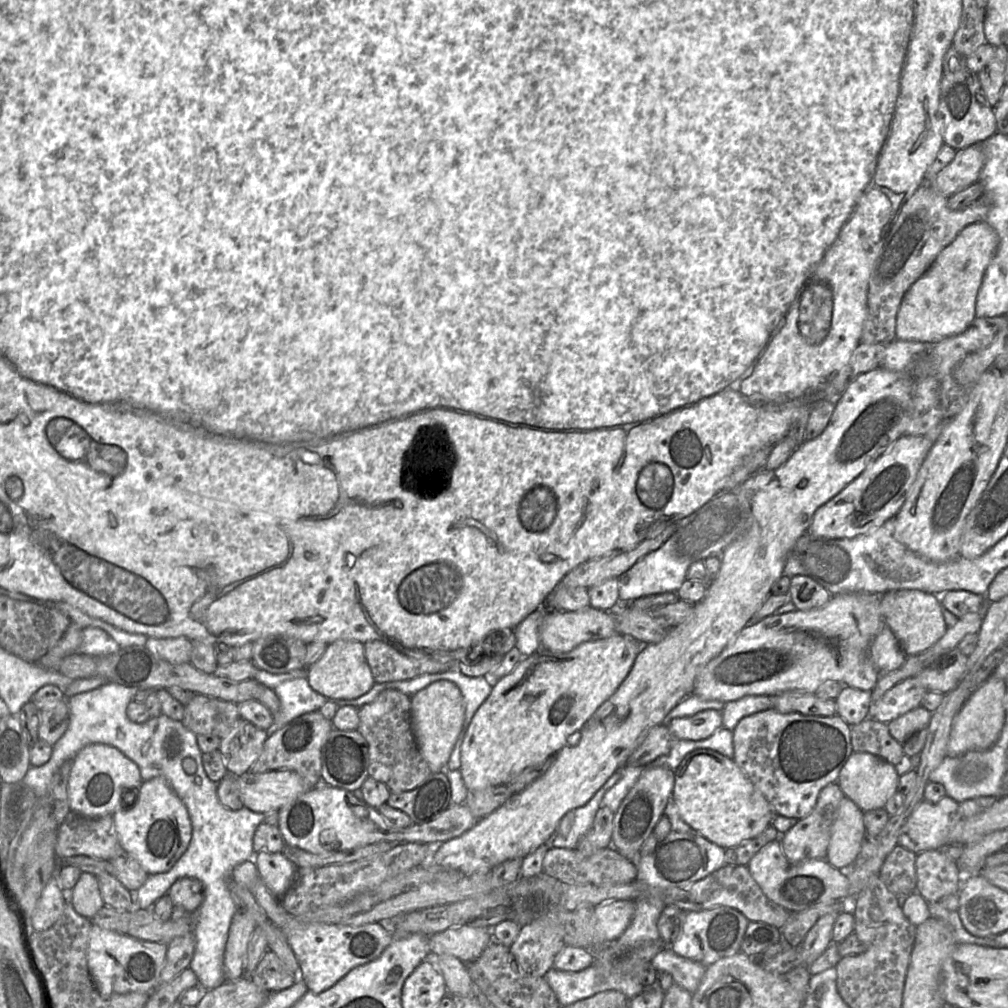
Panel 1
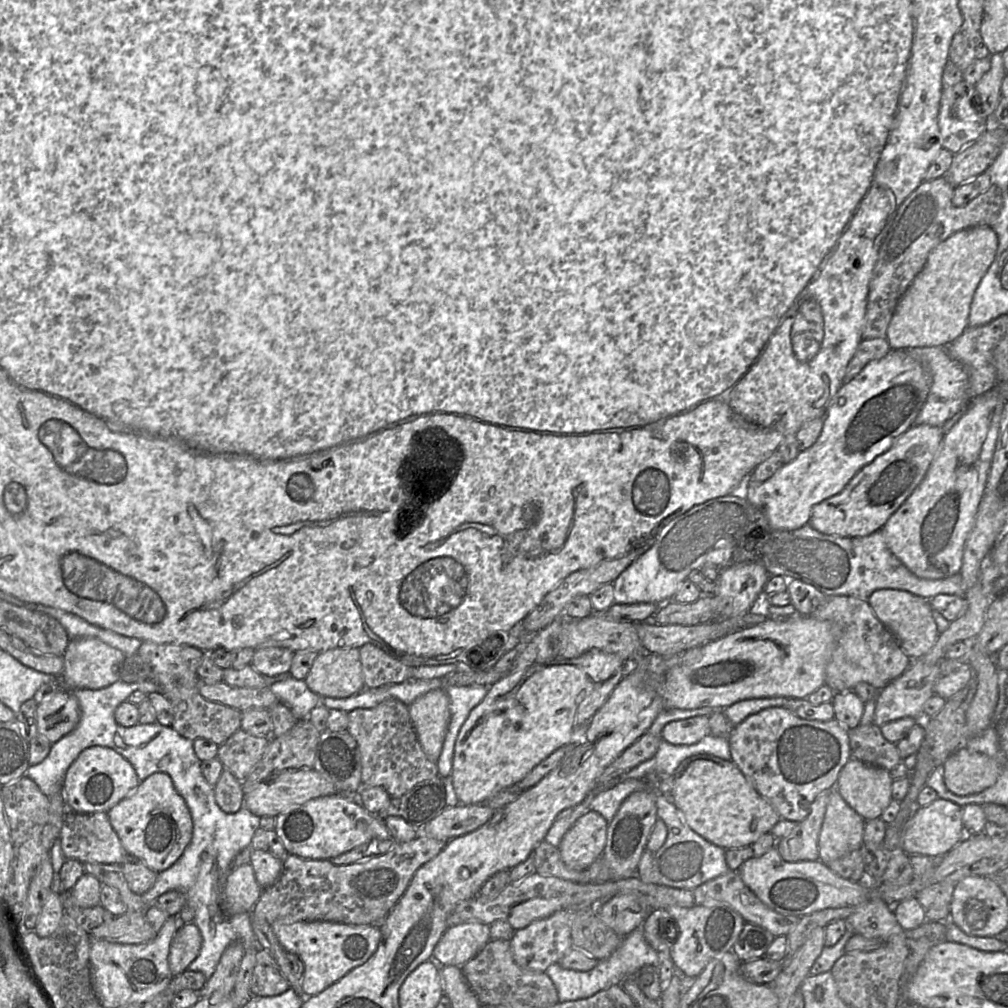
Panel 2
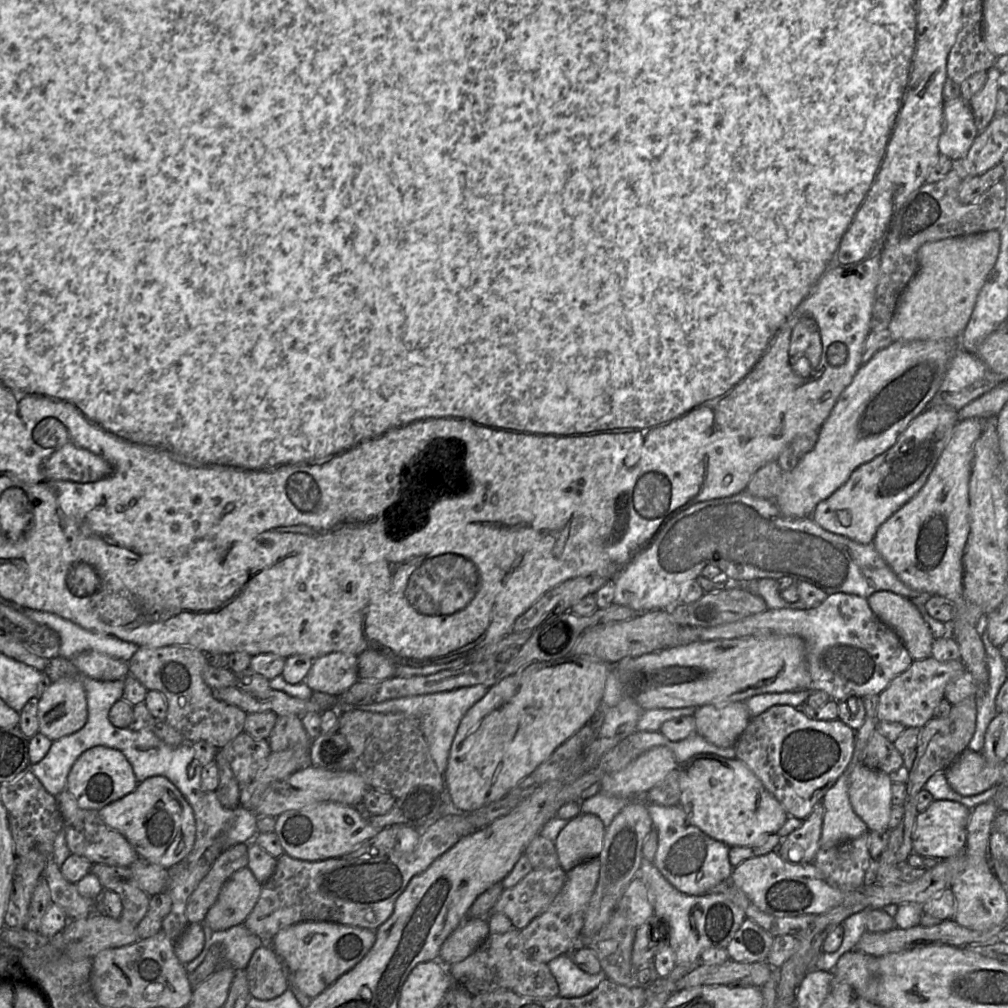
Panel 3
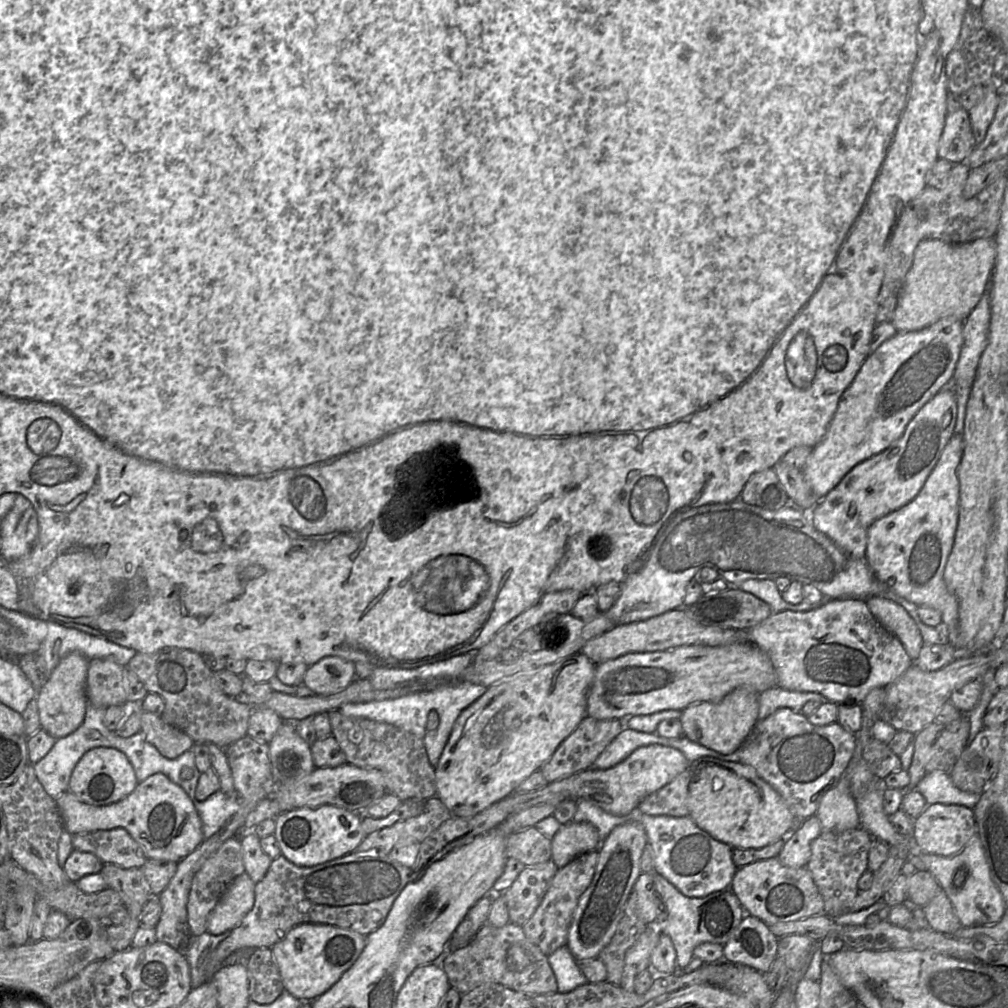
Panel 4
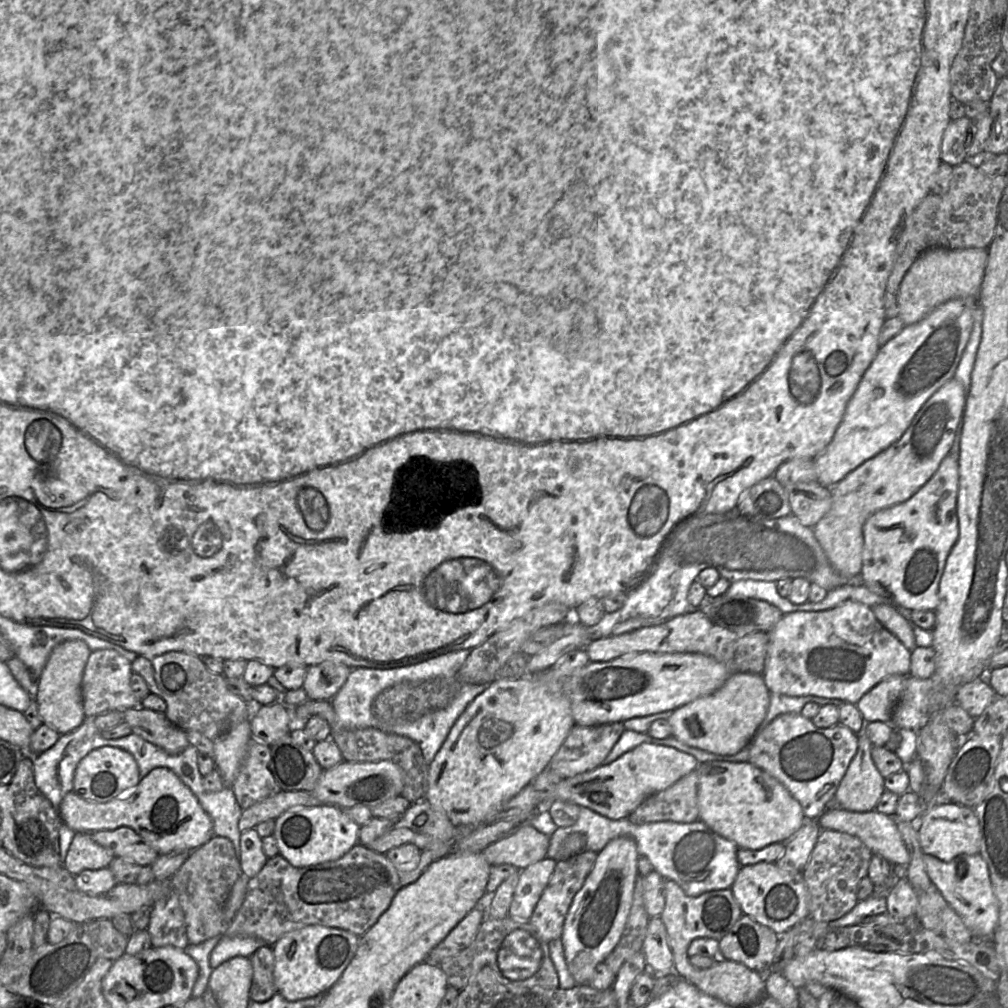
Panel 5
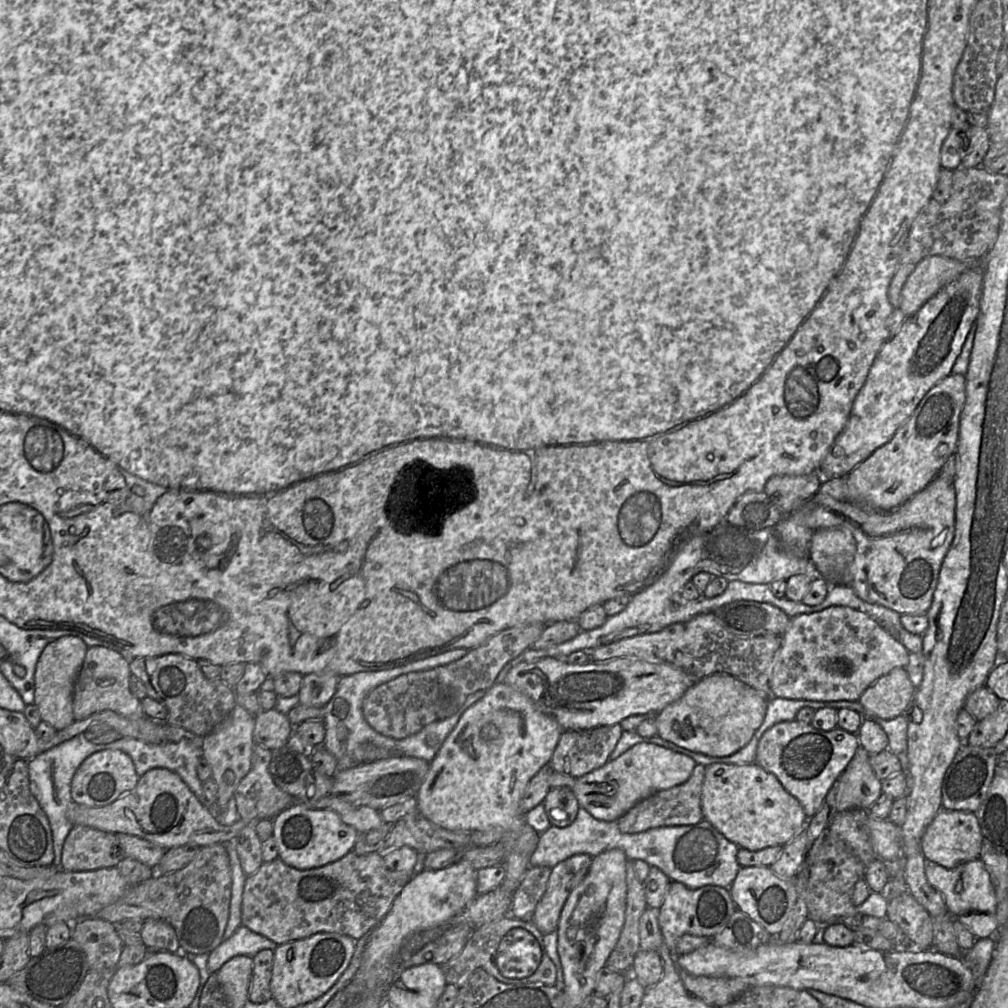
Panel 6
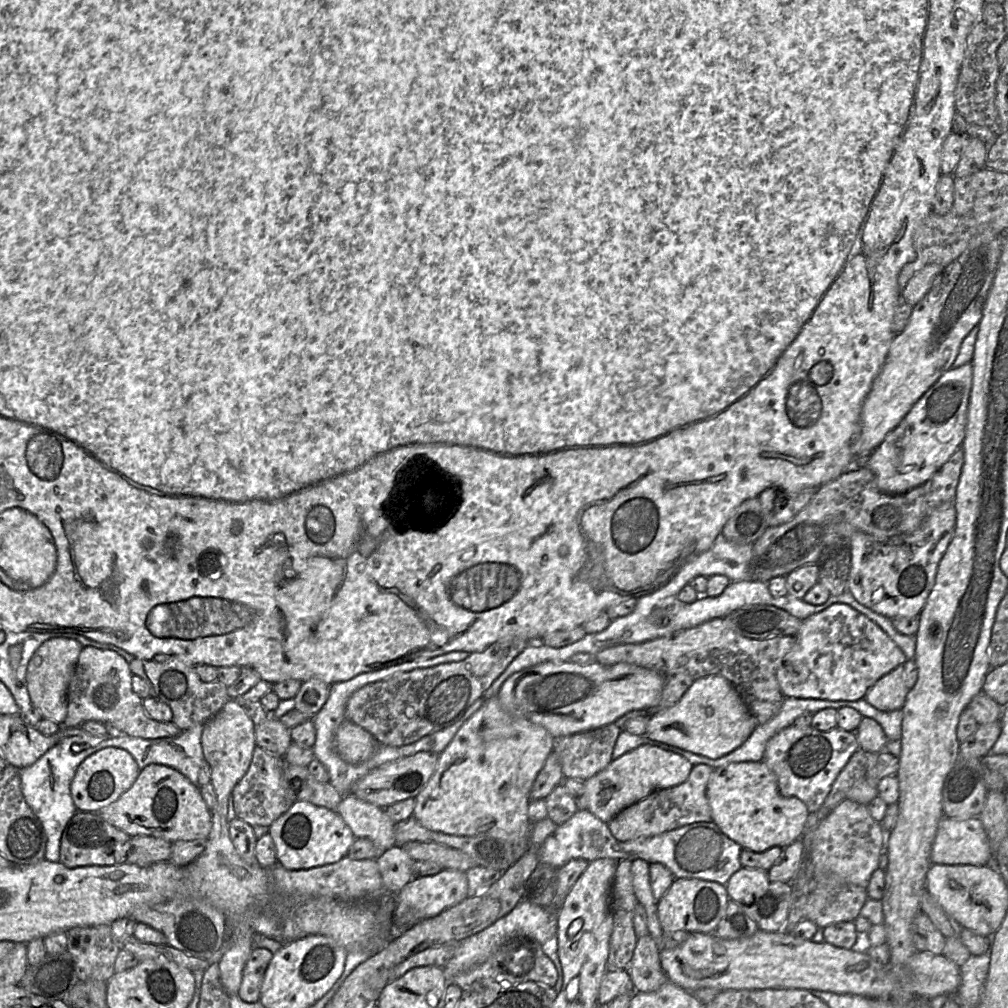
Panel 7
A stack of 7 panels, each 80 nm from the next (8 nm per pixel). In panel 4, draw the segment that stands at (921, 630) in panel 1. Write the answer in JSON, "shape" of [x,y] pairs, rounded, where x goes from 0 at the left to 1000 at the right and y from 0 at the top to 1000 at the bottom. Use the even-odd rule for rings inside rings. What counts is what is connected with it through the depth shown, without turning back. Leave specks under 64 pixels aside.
{"shape":[[[865,591],[859,595],[859,598],[866,611],[892,633],[907,656],[917,641],[917,636],[907,614],[894,600],[885,595]]]}

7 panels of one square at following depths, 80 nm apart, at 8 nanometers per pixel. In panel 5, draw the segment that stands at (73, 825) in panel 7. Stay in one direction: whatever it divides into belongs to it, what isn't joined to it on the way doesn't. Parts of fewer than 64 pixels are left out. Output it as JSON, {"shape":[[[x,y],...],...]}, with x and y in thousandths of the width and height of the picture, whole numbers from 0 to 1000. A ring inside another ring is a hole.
{"shape":[[[74,826],[62,859],[75,869],[83,863],[105,861],[113,851],[112,845],[95,836],[90,826]]]}

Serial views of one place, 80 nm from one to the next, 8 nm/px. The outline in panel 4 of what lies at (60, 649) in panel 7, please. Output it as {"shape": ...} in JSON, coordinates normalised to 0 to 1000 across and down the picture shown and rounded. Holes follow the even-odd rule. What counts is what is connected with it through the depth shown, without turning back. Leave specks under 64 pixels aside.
{"shape":[[[78,647],[63,652],[36,690],[40,720],[55,733],[64,731],[82,717],[86,702],[85,674],[88,654]]]}

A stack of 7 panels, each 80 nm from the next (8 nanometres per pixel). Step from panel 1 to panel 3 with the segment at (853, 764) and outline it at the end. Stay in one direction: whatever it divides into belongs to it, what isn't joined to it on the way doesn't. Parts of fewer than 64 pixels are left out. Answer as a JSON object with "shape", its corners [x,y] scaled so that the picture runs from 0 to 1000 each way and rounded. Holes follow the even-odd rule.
{"shape":[[[849,758],[843,768],[842,794],[847,806],[862,824],[882,825],[884,806],[882,768]]]}

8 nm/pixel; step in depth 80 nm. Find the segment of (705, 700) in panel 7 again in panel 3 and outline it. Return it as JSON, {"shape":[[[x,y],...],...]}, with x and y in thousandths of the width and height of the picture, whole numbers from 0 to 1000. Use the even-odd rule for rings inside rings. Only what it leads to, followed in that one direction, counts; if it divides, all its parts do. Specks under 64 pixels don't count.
{"shape":[[[739,695],[726,696],[719,700],[698,699],[689,704],[688,711],[690,719],[689,727],[714,742],[728,741],[745,713]]]}

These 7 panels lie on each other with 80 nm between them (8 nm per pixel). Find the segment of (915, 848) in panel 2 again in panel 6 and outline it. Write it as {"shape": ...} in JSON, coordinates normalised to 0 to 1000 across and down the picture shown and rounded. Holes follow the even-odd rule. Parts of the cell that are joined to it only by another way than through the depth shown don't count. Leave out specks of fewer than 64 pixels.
{"shape":[[[934,803],[922,817],[914,831],[915,845],[919,855],[926,855],[938,861],[972,851],[974,827],[967,807]]]}

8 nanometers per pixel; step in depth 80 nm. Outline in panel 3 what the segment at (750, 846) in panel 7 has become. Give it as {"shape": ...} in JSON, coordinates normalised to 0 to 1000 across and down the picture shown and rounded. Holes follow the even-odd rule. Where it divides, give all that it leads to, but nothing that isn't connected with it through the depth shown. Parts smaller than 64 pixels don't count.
{"shape":[[[691,748],[674,761],[674,800],[682,808],[684,816],[723,841],[752,837],[759,830],[771,827],[783,812],[772,794],[732,753]]]}

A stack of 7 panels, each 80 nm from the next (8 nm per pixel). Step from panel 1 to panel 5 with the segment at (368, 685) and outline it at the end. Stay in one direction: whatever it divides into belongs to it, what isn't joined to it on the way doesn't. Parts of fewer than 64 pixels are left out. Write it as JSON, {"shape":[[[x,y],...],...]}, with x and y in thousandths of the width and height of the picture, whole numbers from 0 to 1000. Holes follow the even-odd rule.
{"shape":[[[329,656],[305,662],[300,683],[305,693],[326,695],[343,677],[349,663]]]}

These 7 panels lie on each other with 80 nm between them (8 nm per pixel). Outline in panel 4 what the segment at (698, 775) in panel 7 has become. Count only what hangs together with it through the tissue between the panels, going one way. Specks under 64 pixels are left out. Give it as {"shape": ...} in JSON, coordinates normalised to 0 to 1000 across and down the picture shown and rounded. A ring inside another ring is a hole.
{"shape":[[[682,762],[665,777],[643,789],[633,799],[633,803],[646,810],[681,811],[681,799],[686,764]]]}

